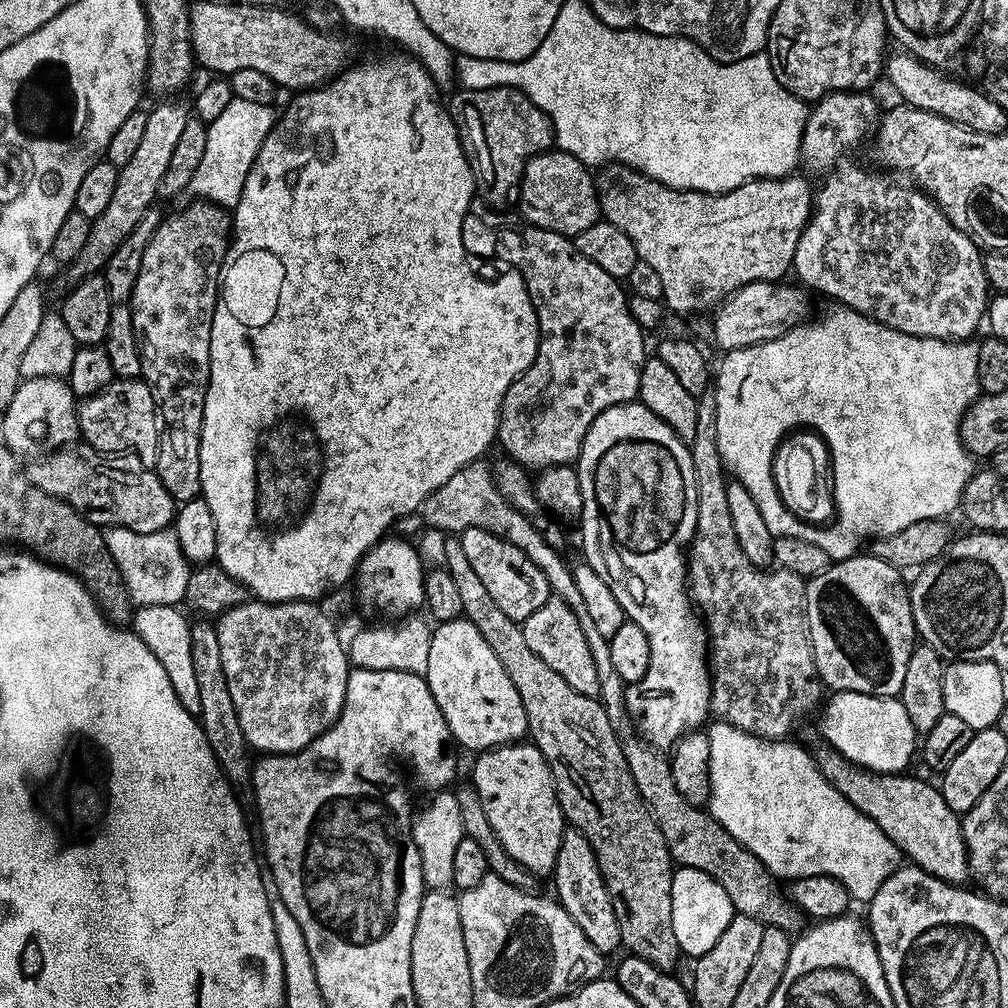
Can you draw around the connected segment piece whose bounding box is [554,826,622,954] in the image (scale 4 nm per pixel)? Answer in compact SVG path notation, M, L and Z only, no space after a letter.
M571 826L565 827L562 834L562 846L558 846L558 858L554 869L556 876L555 899L578 922L578 930L590 938L590 946L594 946L605 954L621 951L618 918L614 918L614 906L610 894L606 890L606 882L598 870L598 858L594 858L594 850L590 842L580 831Z

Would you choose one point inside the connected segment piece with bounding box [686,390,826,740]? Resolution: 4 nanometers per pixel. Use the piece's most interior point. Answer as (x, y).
(763, 677)

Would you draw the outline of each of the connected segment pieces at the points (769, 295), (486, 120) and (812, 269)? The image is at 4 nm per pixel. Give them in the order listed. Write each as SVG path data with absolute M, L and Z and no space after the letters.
M755 280L725 298L723 304L715 309L716 317L712 320L712 336L720 350L733 352L735 348L773 340L809 319L809 293L803 287L791 288L784 283L788 282Z
M467 86L451 93L450 111L456 127L462 130L463 139L474 157L474 175L478 181L478 192L484 195L485 205L500 210L517 199L520 191L520 180L524 176L524 167L531 156L539 152L547 152L553 147L554 133L552 123L546 113L525 92L517 88L487 88L486 90L470 90Z
M871 91L863 92L832 92L829 96L822 97L811 105L808 113L808 121L804 127L804 141L800 147L803 167L808 167L812 172L828 172L821 182L820 188L814 192L814 207L812 217L809 218L807 226L802 230L802 238L798 238L796 253L792 259L792 268L801 285L813 293L821 292L824 296L829 296L832 302L845 308L852 308L856 312L861 312L863 316L869 316L871 320L876 320L880 324L890 326L902 334L910 334L918 338L934 338L935 340L972 340L975 332L982 328L986 320L988 302L990 299L990 289L988 279L984 273L984 256L981 249L973 242L969 236L962 234L951 222L948 215L934 203L924 192L913 186L911 183L899 184L896 180L891 180L883 171L867 172L858 161L852 157L852 152L860 148L860 143L864 139L871 137L877 131L882 119L882 108L876 105L876 100L872 97Z

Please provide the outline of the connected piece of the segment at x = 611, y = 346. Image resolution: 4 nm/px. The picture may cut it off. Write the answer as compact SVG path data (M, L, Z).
M505 214L501 220L496 220L496 248L500 248L500 256L508 256L508 260L512 260L512 264L520 264L520 272L524 272L524 276L528 276L526 290L530 294L530 302L534 306L536 321L540 327L540 345L536 351L534 362L512 383L510 390L506 390L506 398L502 398L498 444L501 444L509 452L505 453L515 463L528 470L533 470L532 468L543 470L553 468L559 464L572 464L580 456L580 447L586 438L586 430L590 430L594 418L598 418L598 414L610 410L610 406L630 404L639 397L640 371L646 359L646 353L644 353L645 329L638 326L638 322L634 320L628 311L630 296L622 287L621 281L616 280L610 274L606 274L606 270L602 270L602 266L590 262L590 258L586 258L586 254L578 251L575 243L569 237L551 232L545 228L535 228L532 224L520 218L517 218L513 224L508 224L508 214Z

